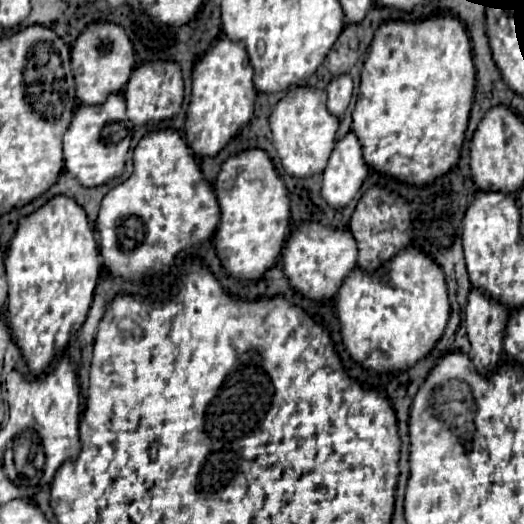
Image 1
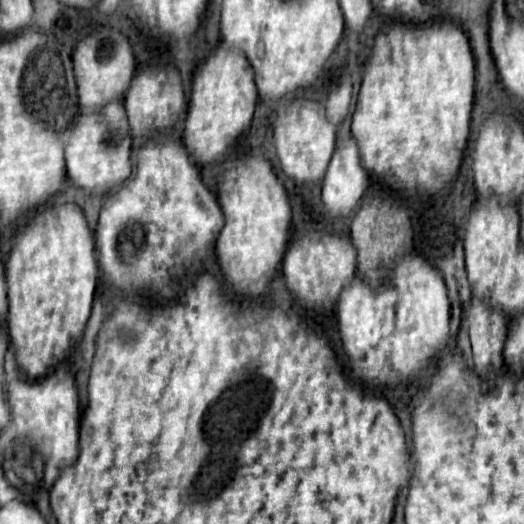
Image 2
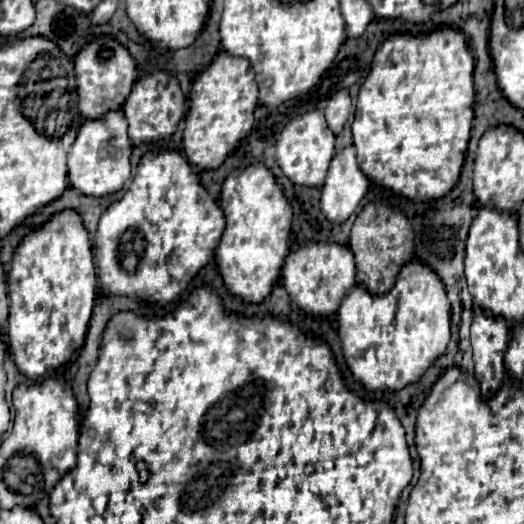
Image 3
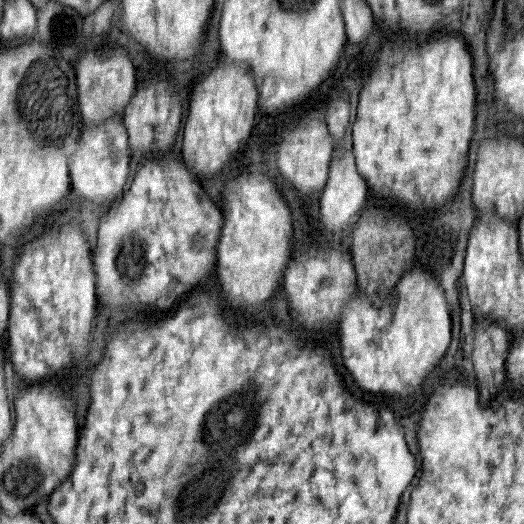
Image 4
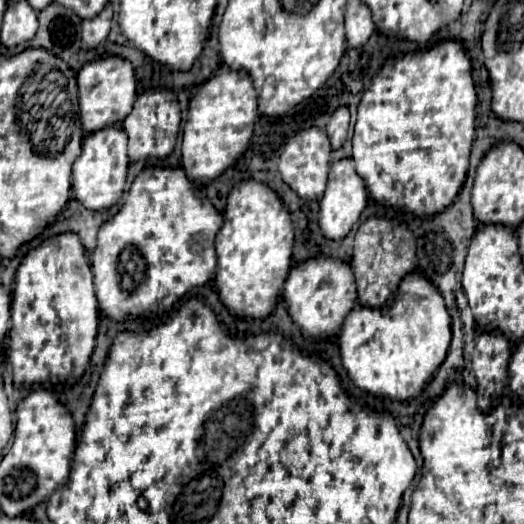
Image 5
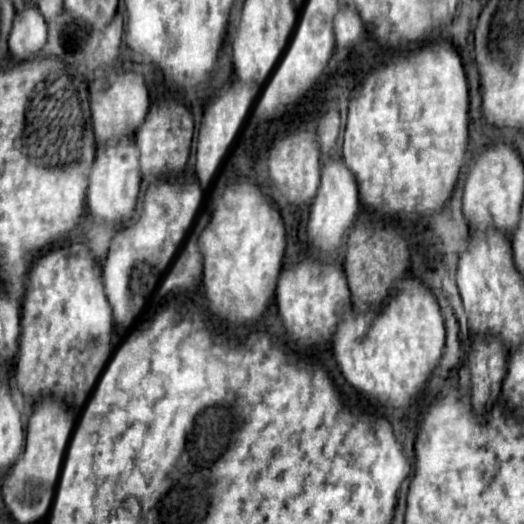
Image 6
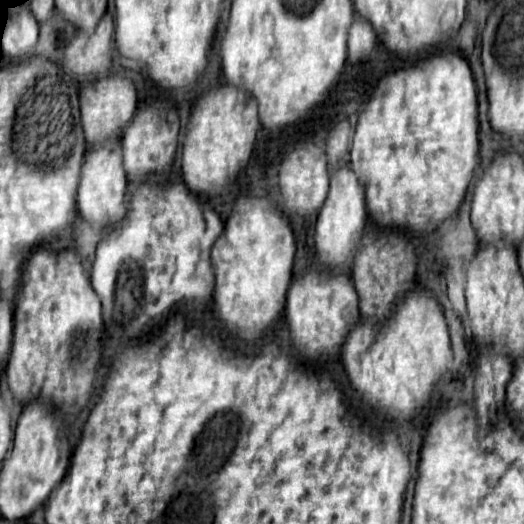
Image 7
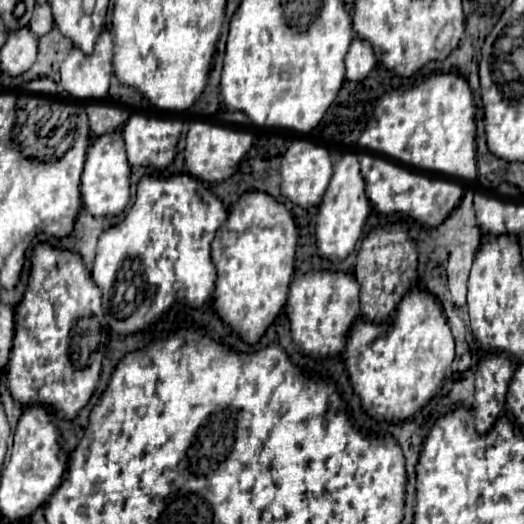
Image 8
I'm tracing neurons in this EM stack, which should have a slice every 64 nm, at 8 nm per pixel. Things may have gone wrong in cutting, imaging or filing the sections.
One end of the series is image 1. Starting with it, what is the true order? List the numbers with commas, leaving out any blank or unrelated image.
1, 2, 3, 4, 5, 6, 7, 8

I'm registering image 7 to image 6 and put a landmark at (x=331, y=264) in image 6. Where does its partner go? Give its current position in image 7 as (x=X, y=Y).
(x=339, y=267)

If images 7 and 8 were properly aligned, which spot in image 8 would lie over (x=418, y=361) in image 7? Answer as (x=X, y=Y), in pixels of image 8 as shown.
(x=419, y=354)

